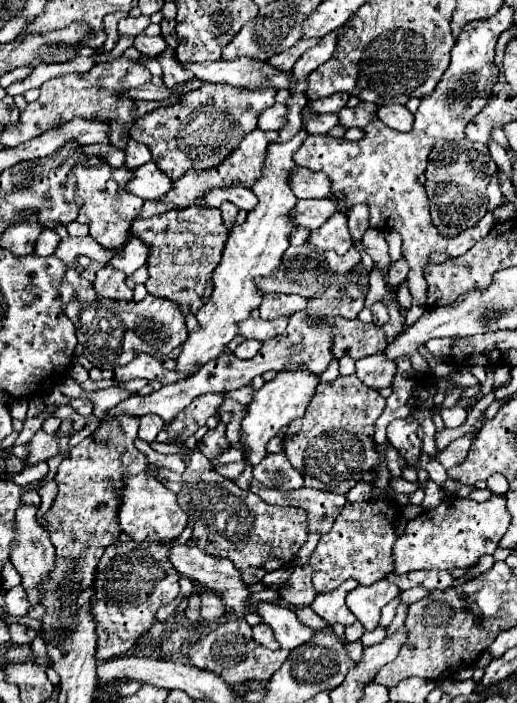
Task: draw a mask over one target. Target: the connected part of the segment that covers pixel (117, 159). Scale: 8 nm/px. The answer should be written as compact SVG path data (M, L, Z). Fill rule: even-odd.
M93 144L82 148L82 152L86 154L98 154L104 156L106 162L114 168L125 165L125 154L122 150L107 144Z

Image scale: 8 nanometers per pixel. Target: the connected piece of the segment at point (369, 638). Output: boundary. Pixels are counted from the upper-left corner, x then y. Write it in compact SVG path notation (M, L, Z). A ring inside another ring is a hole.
M378 626L378 628L372 630L372 632L364 632L360 640L362 640L364 648L368 648L368 646L374 646L374 644L380 644L384 638L386 638L386 628Z

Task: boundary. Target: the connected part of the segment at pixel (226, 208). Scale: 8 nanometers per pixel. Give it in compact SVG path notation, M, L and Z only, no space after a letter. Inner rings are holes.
M224 202L224 204L220 206L220 210L222 210L222 218L224 218L224 224L226 224L228 228L232 228L232 226L234 226L234 222L236 222L236 214L238 214L238 208L236 208L232 202Z

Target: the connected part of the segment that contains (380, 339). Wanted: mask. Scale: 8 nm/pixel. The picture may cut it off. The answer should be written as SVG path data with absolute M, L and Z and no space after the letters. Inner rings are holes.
M330 318L330 322L336 324L336 336L332 344L332 352L336 358L352 356L354 360L360 360L364 356L372 356L384 350L386 336L380 326L374 322L366 324L360 320L344 320L344 318Z

